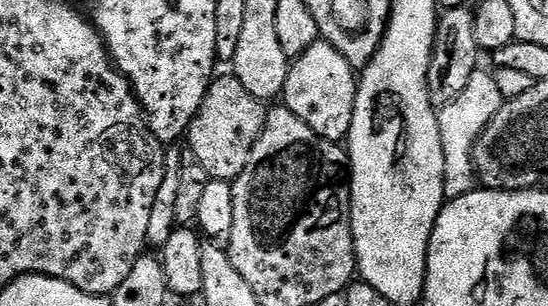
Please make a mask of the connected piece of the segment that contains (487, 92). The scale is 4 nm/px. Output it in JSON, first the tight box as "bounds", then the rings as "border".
{"bounds":[438,72,504,199],"border":[[[474,72],[472,79],[468,79],[468,87],[464,87],[464,91],[460,91],[453,101],[443,104],[438,115],[440,139],[444,143],[444,191],[450,199],[475,192],[474,144],[504,104],[494,73],[482,72]]]}

